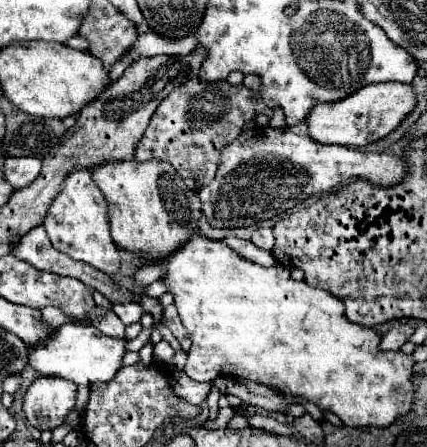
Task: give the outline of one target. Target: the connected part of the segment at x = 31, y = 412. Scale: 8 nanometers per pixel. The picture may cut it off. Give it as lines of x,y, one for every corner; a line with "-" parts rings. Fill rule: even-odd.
38,377
24,395
24,413
32,427
52,431
76,405
76,385
60,377

